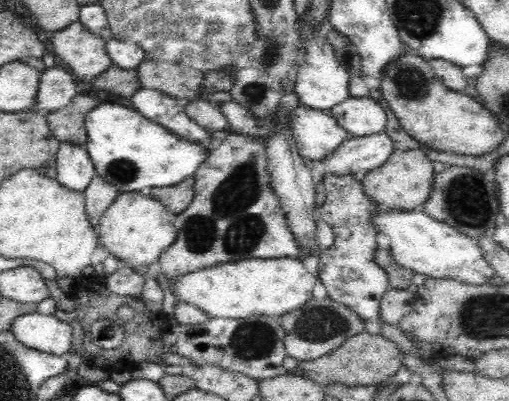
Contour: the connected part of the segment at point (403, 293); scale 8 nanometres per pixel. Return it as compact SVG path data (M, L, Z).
M389 289L379 300L379 319L381 325L397 325L408 312L413 310L416 295L407 289Z

